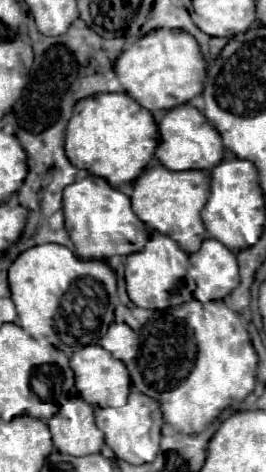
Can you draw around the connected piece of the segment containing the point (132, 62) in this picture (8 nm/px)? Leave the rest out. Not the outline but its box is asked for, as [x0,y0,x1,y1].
[116,29,206,109]

